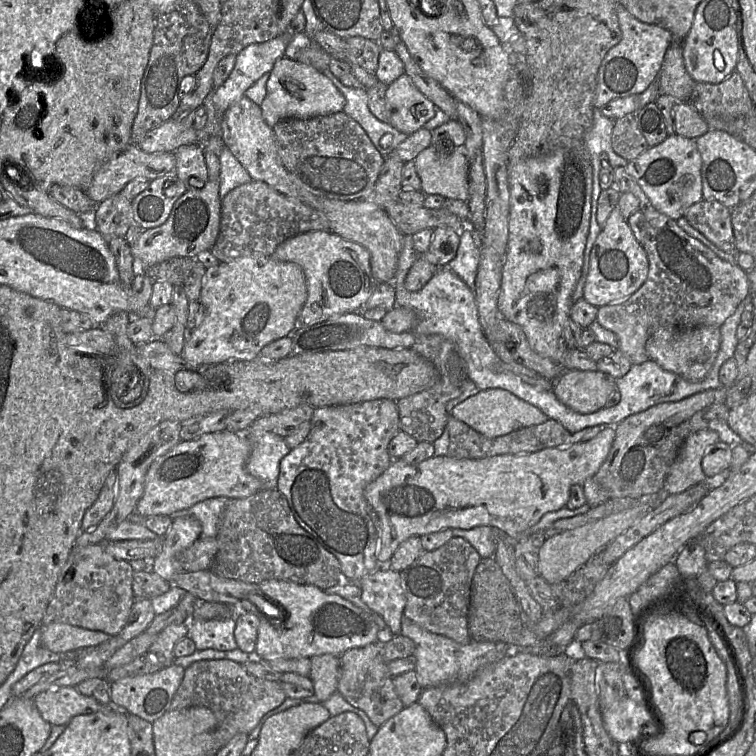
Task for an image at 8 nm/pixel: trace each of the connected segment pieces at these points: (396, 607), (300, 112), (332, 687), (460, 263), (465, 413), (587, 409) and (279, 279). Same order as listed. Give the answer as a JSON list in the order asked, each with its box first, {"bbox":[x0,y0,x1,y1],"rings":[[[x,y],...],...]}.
[{"bbox":[359,569,406,634],"rings":[[[392,569],[384,571],[373,571],[365,575],[359,582],[361,588],[361,599],[374,613],[379,615],[386,627],[394,634],[397,634],[399,622],[402,621],[406,597],[402,587],[400,572]]]},{"bbox":[260,57,346,127],"rings":[[[286,57],[278,59],[266,83],[267,93],[260,104],[262,115],[270,127],[283,119],[308,119],[341,112],[346,99],[332,81],[312,66]]]},{"bbox":[308,654,340,703],"rings":[[[322,654],[309,659],[311,670],[308,677],[313,683],[313,695],[322,703],[337,690],[340,656]]]},{"bbox":[446,227,480,290],"rings":[[[466,227],[460,231],[456,255],[446,267],[474,290],[479,262],[480,234]]]},{"bbox":[450,388,549,438],"rings":[[[493,388],[479,391],[458,404],[450,412],[450,416],[464,422],[486,438],[497,438],[515,430],[542,424],[549,418],[537,407],[516,397],[512,393]]]},{"bbox":[553,369,616,414],"rings":[[[573,369],[554,381],[553,392],[573,411],[591,414],[606,405],[616,388],[616,379],[607,373]]]},{"bbox":[181,255,306,365],"rings":[[[271,255],[243,256],[206,268],[199,299],[203,318],[193,330],[188,331],[181,356],[192,365],[257,359],[265,345],[294,332],[306,298],[306,279],[302,268],[293,262],[275,260]]]}]

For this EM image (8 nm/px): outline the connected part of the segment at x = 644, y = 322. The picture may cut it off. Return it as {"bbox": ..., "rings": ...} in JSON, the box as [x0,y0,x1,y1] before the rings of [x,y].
{"bbox":[597,167,750,365],"rings":[[[625,167],[615,169],[614,181],[620,193],[632,193],[639,200],[639,210],[645,218],[643,242],[640,244],[647,254],[649,271],[644,284],[627,300],[599,307],[597,321],[617,335],[619,350],[635,365],[649,360],[646,341],[660,328],[720,327],[739,304],[749,298],[750,278],[738,264],[722,260],[710,248],[689,236],[676,220],[656,210]]]}

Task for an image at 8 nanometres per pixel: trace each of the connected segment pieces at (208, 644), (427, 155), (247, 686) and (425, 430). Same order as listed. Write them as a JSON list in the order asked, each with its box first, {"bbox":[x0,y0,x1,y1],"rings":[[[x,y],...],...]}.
[{"bbox":[187,617,237,651],"rings":[[[189,617],[187,638],[195,643],[197,650],[215,649],[230,651],[237,648],[234,638],[236,620],[233,619],[198,619]]]},{"bbox":[414,145,469,200],"rings":[[[432,145],[414,159],[415,170],[425,195],[438,194],[445,199],[468,200],[469,160],[464,145],[441,155]]]},{"bbox":[170,659,286,751],"rings":[[[228,659],[195,661],[185,668],[182,682],[177,689],[170,710],[192,706],[210,709],[216,718],[214,738],[216,751],[238,734],[248,735],[266,713],[280,706],[286,695],[277,681],[256,678],[242,664]]]},{"bbox":[397,334,470,444],"rings":[[[439,334],[416,335],[411,349],[434,364],[438,378],[430,388],[397,400],[400,430],[418,442],[433,444],[442,435],[449,420],[446,404],[460,396],[470,381],[468,368],[456,345]]]}]

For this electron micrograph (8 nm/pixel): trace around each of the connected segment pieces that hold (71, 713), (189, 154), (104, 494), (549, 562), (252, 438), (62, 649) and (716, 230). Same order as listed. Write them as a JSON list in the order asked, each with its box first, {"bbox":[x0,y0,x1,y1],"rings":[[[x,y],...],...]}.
[{"bbox":[33,687,110,726],"rings":[[[59,687],[52,690],[43,691],[37,694],[33,698],[33,700],[43,719],[52,726],[60,726],[60,725],[66,726],[74,717],[78,715],[87,715],[87,714],[96,713],[106,708],[105,706],[110,706],[110,705],[102,705],[93,697],[82,695],[80,692],[78,692],[78,690],[75,687]]]},{"bbox":[174,143,209,189],"rings":[[[199,143],[183,145],[174,151],[174,155],[176,159],[174,173],[187,189],[203,187],[209,180],[204,148]]]},{"bbox":[81,469,118,531],"rings":[[[115,469],[106,478],[106,481],[99,493],[97,500],[85,512],[81,524],[82,531],[90,531],[95,528],[111,511],[116,499],[117,489],[118,476]]]},{"bbox":[538,503,653,585],"rings":[[[639,503],[633,508],[547,538],[538,552],[539,575],[550,585],[565,580],[653,509],[648,503]]]},{"bbox":[245,431,291,489],"rings":[[[273,431],[245,433],[251,444],[251,454],[246,462],[247,471],[263,485],[275,489],[280,472],[280,462],[291,450],[283,437]]]},{"bbox":[40,622,111,654],"rings":[[[60,622],[42,625],[40,630],[42,645],[46,649],[58,654],[97,646],[111,637],[101,631]]]},{"bbox":[684,199,736,253],"rings":[[[702,199],[691,205],[684,216],[691,226],[719,249],[727,253],[736,251],[731,221],[732,209],[717,200]]]}]

